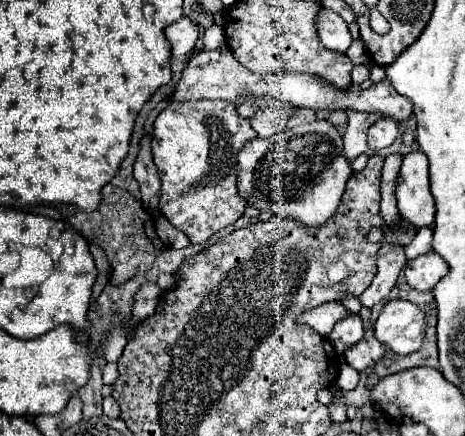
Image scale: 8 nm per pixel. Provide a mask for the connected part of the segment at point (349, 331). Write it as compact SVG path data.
M348 313L348 317L344 317L342 321L338 321L332 329L332 333L328 335L328 339L332 341L334 349L338 353L344 353L346 347L362 341L364 337L364 325L358 313Z

